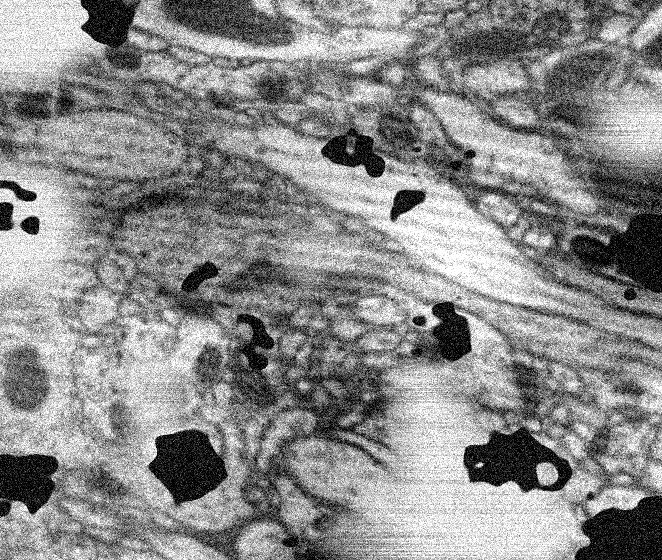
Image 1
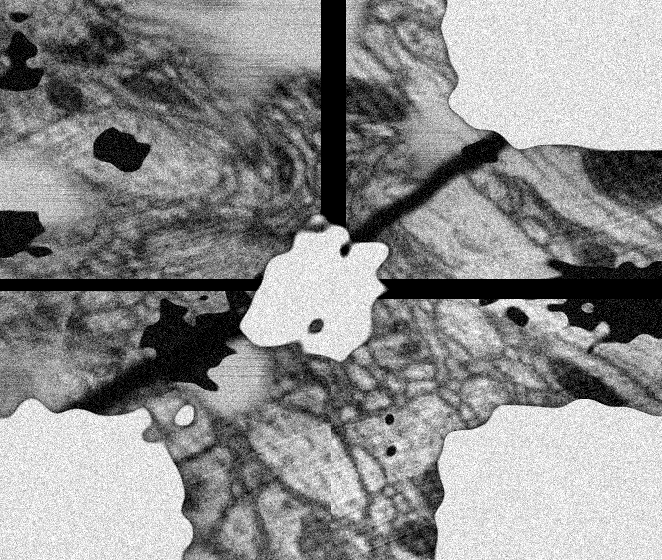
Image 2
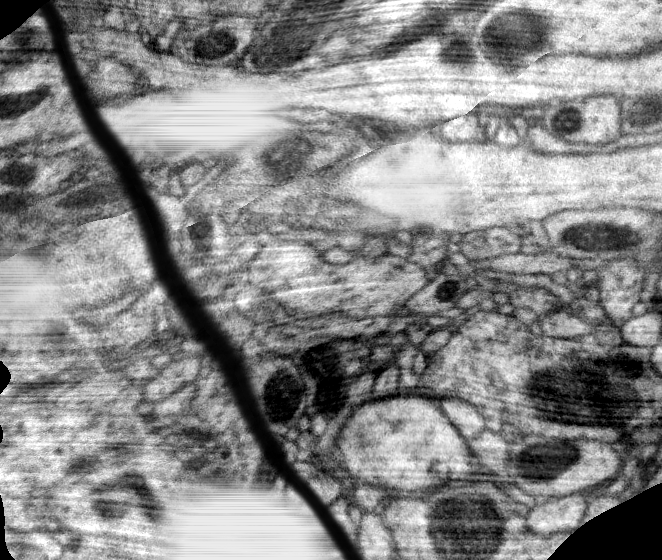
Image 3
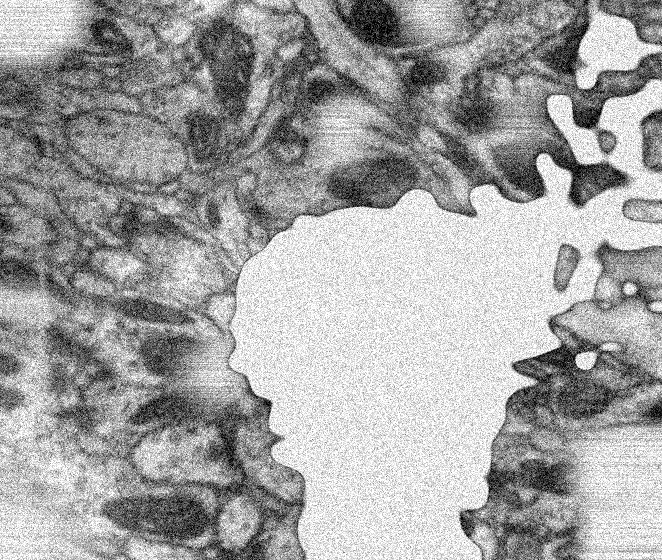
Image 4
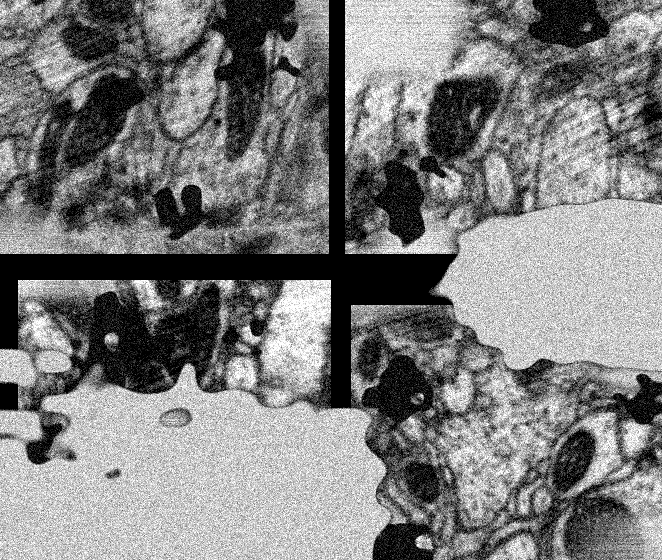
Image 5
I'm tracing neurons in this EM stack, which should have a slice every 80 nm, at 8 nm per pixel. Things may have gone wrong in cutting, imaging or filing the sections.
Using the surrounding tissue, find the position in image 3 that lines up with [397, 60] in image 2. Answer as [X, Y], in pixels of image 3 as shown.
[183, 78]

